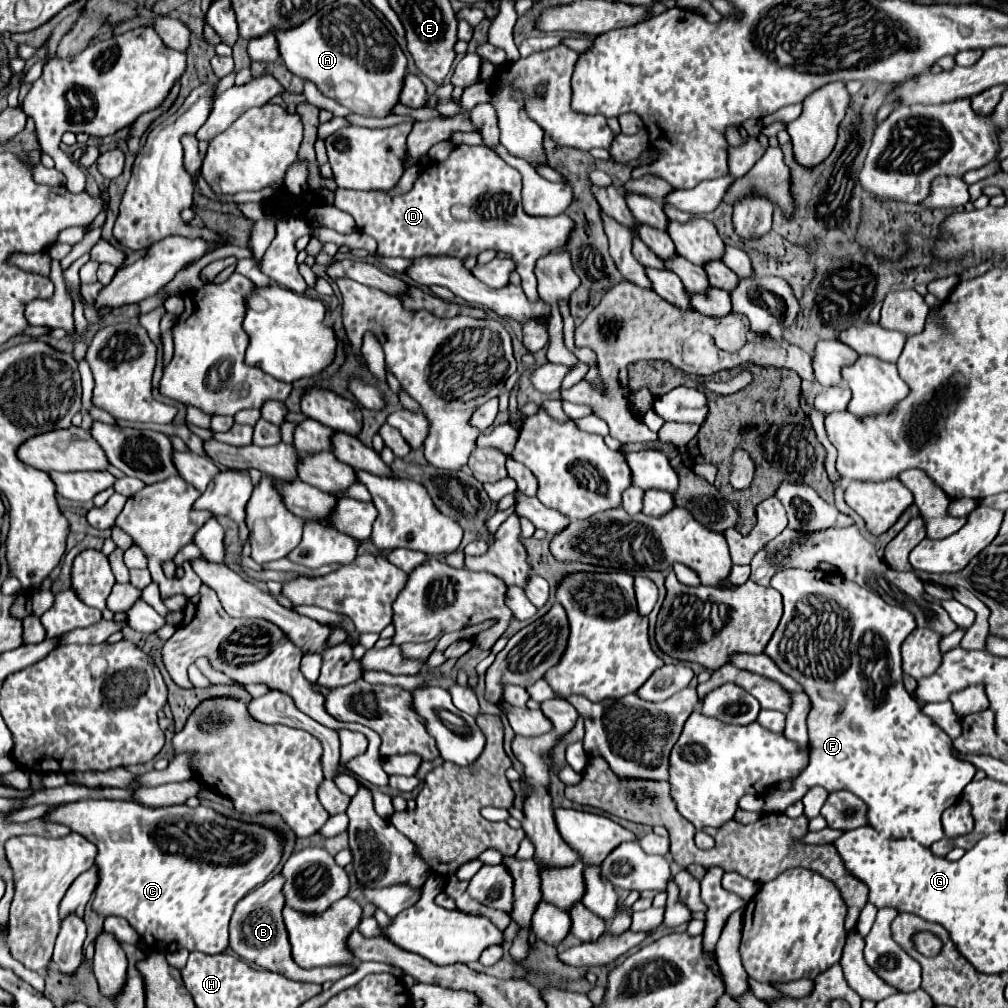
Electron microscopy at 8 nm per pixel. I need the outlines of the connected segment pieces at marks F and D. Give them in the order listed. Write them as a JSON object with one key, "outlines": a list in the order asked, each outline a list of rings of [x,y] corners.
{"outlines":[[[[784,569],[784,571],[778,571],[774,577],[772,577],[772,587],[776,591],[782,593],[782,599],[784,599],[784,615],[782,615],[782,621],[780,621],[780,627],[776,629],[776,635],[770,639],[768,643],[768,651],[766,655],[772,657],[776,661],[776,665],[790,677],[794,677],[806,691],[806,695],[810,697],[812,701],[812,711],[808,715],[808,735],[810,735],[810,763],[808,767],[802,771],[802,775],[792,783],[792,787],[788,791],[772,791],[770,795],[764,797],[764,809],[762,813],[784,813],[786,807],[790,807],[792,803],[800,801],[804,797],[804,793],[808,791],[808,787],[814,787],[814,785],[820,785],[824,787],[826,791],[850,791],[854,795],[858,795],[860,799],[864,799],[864,803],[868,805],[868,821],[870,825],[882,833],[884,837],[892,837],[892,839],[904,839],[904,837],[912,837],[916,839],[918,843],[930,847],[934,841],[942,839],[944,837],[944,831],[942,831],[942,823],[940,823],[940,815],[944,813],[944,809],[948,809],[950,805],[958,803],[960,797],[962,797],[962,789],[972,781],[976,769],[970,765],[970,763],[964,763],[964,761],[958,761],[952,757],[950,749],[952,749],[952,739],[930,719],[926,717],[918,703],[912,699],[912,695],[904,689],[904,683],[902,683],[902,659],[900,659],[900,645],[904,643],[904,639],[914,631],[916,627],[916,621],[914,621],[914,615],[910,611],[906,611],[904,607],[896,607],[886,603],[880,595],[844,579],[842,575],[838,573],[826,573],[826,571],[804,571],[804,569]]],[[[456,145],[446,161],[430,163],[408,193],[390,197],[376,191],[336,189],[334,207],[350,213],[358,231],[376,239],[378,253],[384,257],[414,259],[424,255],[450,255],[464,259],[486,249],[512,255],[518,275],[524,277],[524,293],[536,301],[534,263],[542,255],[564,247],[568,231],[572,231],[572,221],[566,215],[524,215],[520,191],[520,173],[506,165],[490,147]]]]}

